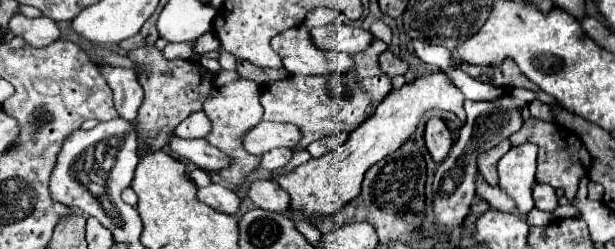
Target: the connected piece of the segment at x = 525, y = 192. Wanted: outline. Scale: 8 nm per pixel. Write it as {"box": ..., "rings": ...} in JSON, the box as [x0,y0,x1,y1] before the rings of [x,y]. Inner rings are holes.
{"box":[497,143,537,215],"rings":[[[525,143],[511,147],[497,163],[499,189],[505,191],[517,205],[521,215],[533,209],[531,189],[537,183],[537,145]]]}

